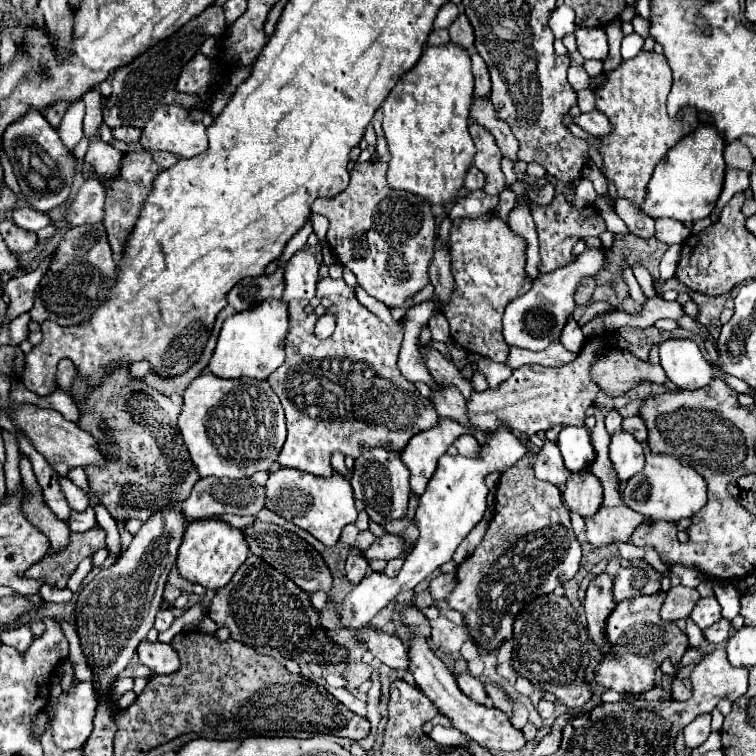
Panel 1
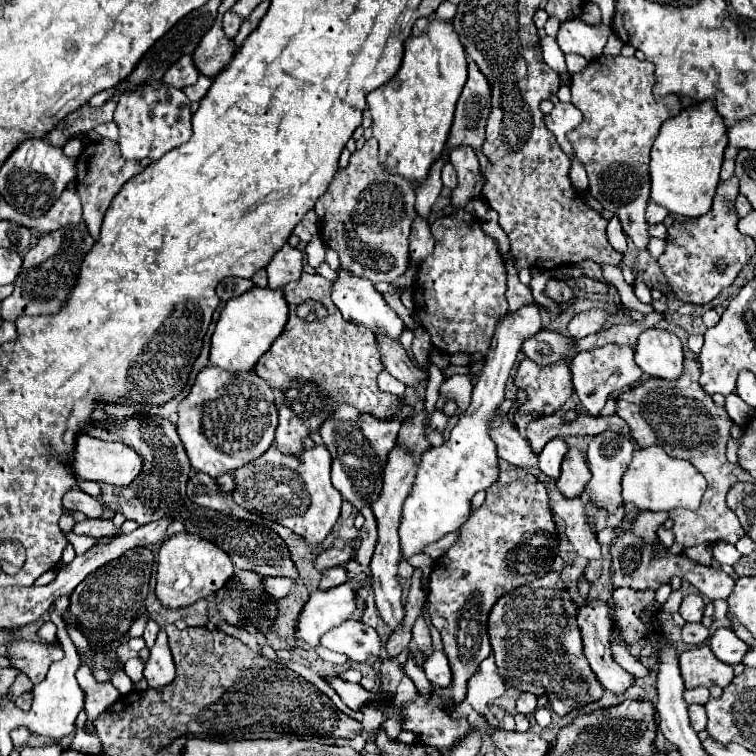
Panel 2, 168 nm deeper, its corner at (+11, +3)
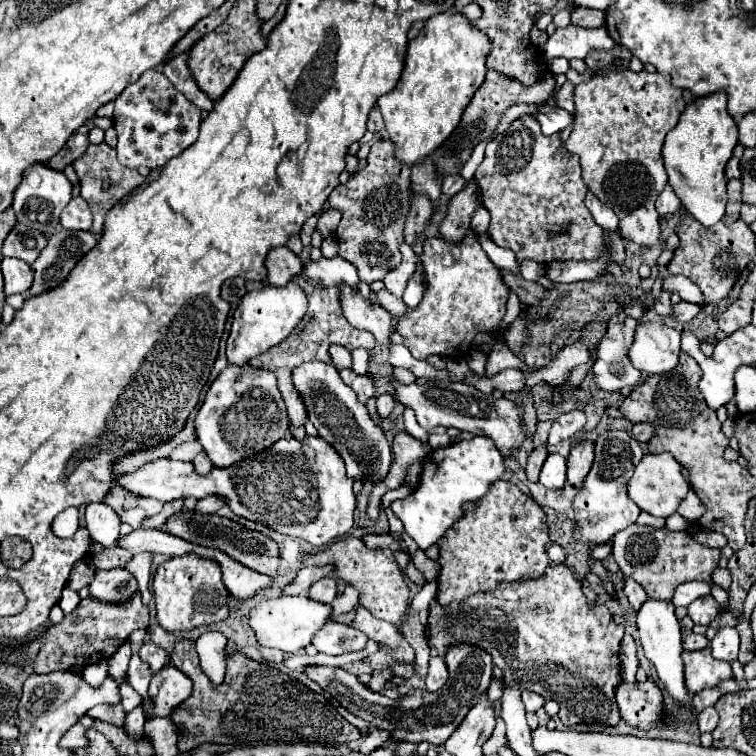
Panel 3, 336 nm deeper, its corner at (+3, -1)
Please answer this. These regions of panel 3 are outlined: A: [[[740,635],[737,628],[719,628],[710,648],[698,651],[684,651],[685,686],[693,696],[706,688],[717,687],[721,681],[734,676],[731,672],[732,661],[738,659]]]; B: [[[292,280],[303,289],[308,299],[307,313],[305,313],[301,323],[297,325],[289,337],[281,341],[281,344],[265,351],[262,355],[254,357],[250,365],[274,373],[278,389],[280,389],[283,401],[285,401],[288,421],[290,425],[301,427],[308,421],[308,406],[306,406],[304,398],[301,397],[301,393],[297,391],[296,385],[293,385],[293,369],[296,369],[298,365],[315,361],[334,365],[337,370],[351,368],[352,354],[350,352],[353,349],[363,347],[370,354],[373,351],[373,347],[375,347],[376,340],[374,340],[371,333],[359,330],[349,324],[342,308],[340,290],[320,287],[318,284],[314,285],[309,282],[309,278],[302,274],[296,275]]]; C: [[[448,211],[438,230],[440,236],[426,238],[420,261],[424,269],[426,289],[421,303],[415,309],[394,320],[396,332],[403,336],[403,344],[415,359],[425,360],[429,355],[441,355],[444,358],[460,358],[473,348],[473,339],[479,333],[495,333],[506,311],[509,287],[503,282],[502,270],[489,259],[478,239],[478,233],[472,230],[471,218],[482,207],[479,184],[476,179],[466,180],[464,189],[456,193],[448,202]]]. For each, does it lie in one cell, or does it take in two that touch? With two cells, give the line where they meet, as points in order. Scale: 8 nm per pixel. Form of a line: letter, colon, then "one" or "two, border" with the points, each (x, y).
A: two, border (710, 647), (711, 653), (716, 658), (726, 660), (729, 663)
B: two, border (350, 351), (342, 345), (333, 344), (328, 349), (328, 353), (334, 364)
C: two, border (471, 230), (458, 242), (451, 242), (440, 236)

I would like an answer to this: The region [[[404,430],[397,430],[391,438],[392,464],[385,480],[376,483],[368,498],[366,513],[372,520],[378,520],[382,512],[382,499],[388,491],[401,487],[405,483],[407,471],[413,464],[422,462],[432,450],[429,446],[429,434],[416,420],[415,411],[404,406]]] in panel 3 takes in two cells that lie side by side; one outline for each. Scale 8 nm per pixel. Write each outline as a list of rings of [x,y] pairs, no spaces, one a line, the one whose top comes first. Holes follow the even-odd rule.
[[[404,406],[403,409],[403,421],[401,421],[401,424],[404,426],[404,431],[407,431],[409,435],[412,437],[415,437],[416,439],[419,439],[419,441],[423,441],[423,443],[428,442],[429,434],[423,427],[421,427],[416,420],[416,415],[414,414],[415,411],[413,409],[410,409],[410,407]]]
[[[397,430],[391,438],[392,464],[385,480],[376,483],[368,498],[366,513],[372,520],[378,520],[382,512],[382,499],[388,491],[405,483],[407,471],[413,464],[422,462],[432,450],[429,443],[423,443],[404,430]]]

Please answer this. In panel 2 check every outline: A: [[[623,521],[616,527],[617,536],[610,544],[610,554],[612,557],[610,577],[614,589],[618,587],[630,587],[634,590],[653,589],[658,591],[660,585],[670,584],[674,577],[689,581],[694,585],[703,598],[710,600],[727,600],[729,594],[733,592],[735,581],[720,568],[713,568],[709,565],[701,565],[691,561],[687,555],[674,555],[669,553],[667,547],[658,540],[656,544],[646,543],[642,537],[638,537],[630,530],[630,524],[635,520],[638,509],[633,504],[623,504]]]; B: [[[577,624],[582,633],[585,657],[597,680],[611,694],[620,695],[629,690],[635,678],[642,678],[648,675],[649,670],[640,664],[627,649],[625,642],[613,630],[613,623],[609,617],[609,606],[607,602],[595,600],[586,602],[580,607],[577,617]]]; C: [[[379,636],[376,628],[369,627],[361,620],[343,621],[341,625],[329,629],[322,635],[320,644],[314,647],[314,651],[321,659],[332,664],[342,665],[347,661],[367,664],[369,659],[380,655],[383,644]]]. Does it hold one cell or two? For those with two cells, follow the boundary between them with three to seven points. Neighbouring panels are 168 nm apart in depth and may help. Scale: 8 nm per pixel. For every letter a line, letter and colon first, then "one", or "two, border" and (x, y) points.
A: one
B: two, border (612, 628), (608, 636), (610, 654), (634, 678)
C: two, border (319, 644), (344, 654), (349, 660)

